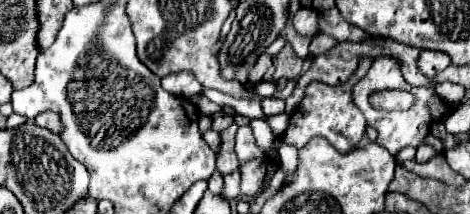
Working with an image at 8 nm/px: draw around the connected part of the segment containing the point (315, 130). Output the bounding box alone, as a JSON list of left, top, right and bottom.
[274,58,372,154]

